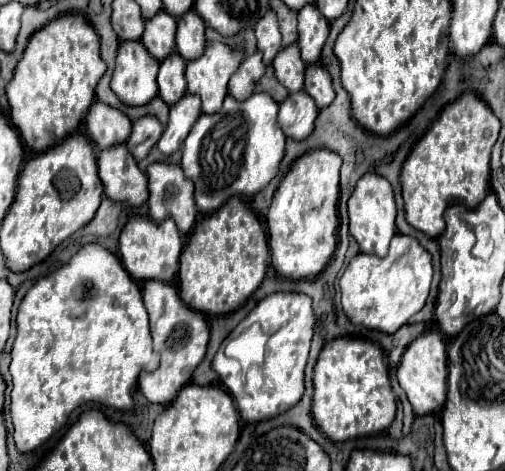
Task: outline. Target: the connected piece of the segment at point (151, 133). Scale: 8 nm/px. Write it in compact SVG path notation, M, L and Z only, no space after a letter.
M143 117L143 119L137 119L133 123L133 131L131 131L131 137L127 139L127 149L131 151L131 155L141 161L147 157L147 153L151 151L151 147L159 141L163 133L163 127L161 123L155 119L155 117Z

